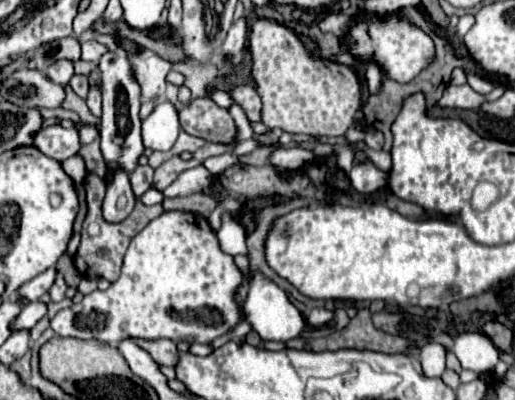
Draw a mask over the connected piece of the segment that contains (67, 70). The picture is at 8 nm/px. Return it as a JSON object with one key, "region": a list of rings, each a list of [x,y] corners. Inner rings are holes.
{"region":[[[57,60],[55,64],[51,64],[47,68],[47,74],[45,74],[51,82],[55,84],[67,84],[73,76],[73,62],[65,62],[65,60]]]}

